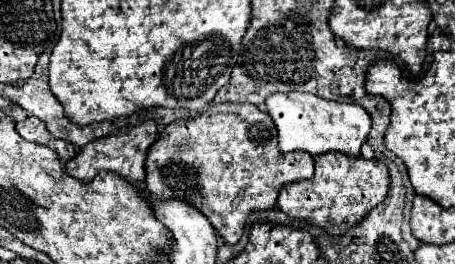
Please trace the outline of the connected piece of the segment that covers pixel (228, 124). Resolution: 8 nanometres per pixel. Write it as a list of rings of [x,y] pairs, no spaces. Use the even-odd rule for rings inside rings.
[[[213,104],[209,106],[201,116],[197,118],[191,118],[191,120],[177,120],[169,126],[165,126],[165,130],[159,134],[159,138],[155,140],[155,144],[151,146],[149,154],[147,154],[147,160],[145,160],[145,172],[147,172],[147,178],[145,178],[145,186],[147,190],[151,192],[153,198],[159,198],[159,200],[183,200],[191,206],[195,206],[201,214],[205,214],[205,218],[211,222],[211,226],[217,230],[217,234],[221,236],[221,240],[225,244],[237,244],[239,238],[243,236],[243,230],[245,230],[245,222],[247,218],[253,214],[253,212],[261,212],[261,210],[271,210],[275,204],[277,204],[277,196],[279,196],[279,190],[289,184],[289,182],[297,182],[297,180],[305,180],[305,178],[311,178],[313,176],[313,170],[315,170],[315,162],[311,158],[311,154],[303,154],[303,152],[287,152],[283,154],[277,146],[277,130],[275,130],[275,124],[271,120],[271,116],[267,112],[263,112],[261,108],[257,108],[255,104]]]

